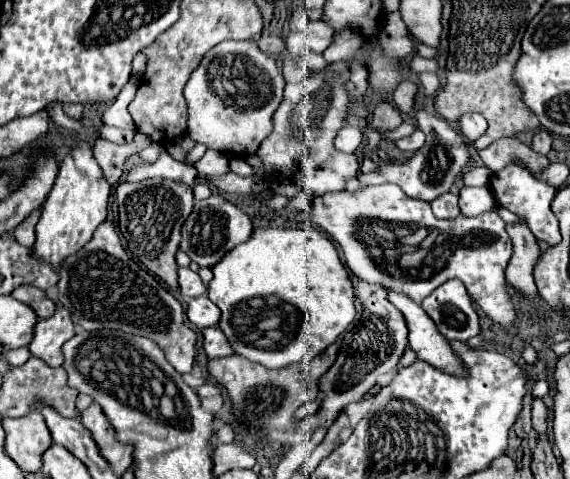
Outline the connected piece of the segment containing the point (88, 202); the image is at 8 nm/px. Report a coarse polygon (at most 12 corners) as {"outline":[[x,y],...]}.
{"outline":[[73,143],[43,205],[33,255],[57,269],[105,221],[109,183]]}

